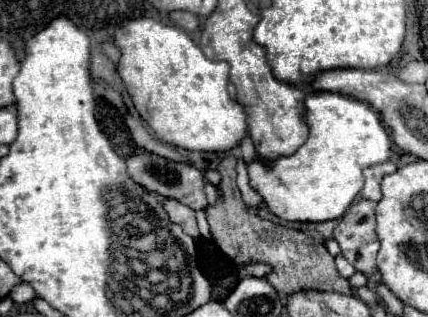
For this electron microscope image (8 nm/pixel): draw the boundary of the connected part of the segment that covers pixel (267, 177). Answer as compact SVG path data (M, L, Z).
M306 93L306 123L310 135L290 157L280 157L266 167L258 157L248 165L250 185L264 197L268 211L286 221L330 221L340 219L364 187L362 171L384 163L394 153L392 137L382 125L380 113L366 101L330 93Z

